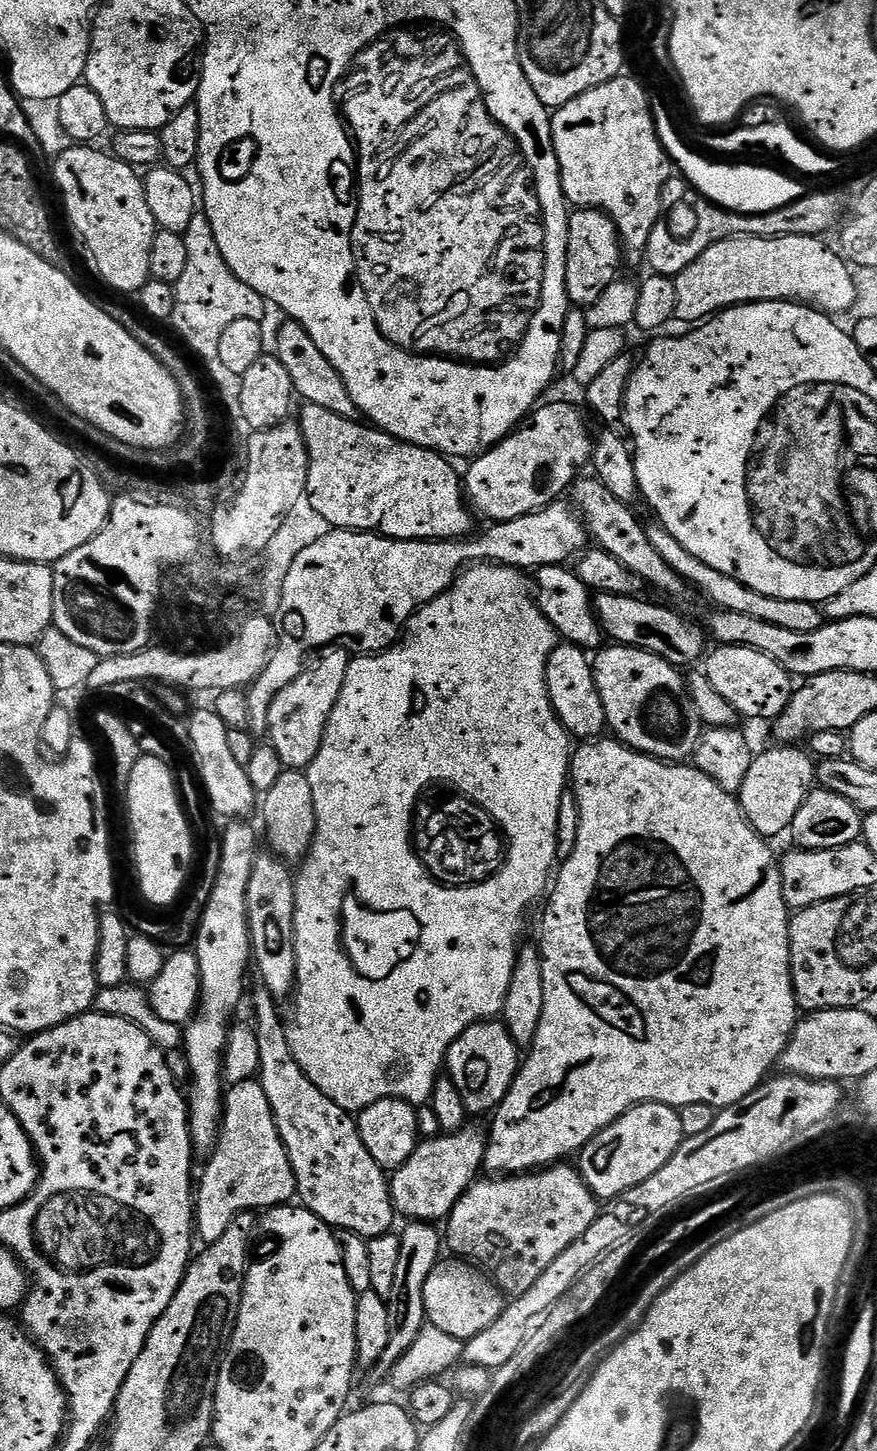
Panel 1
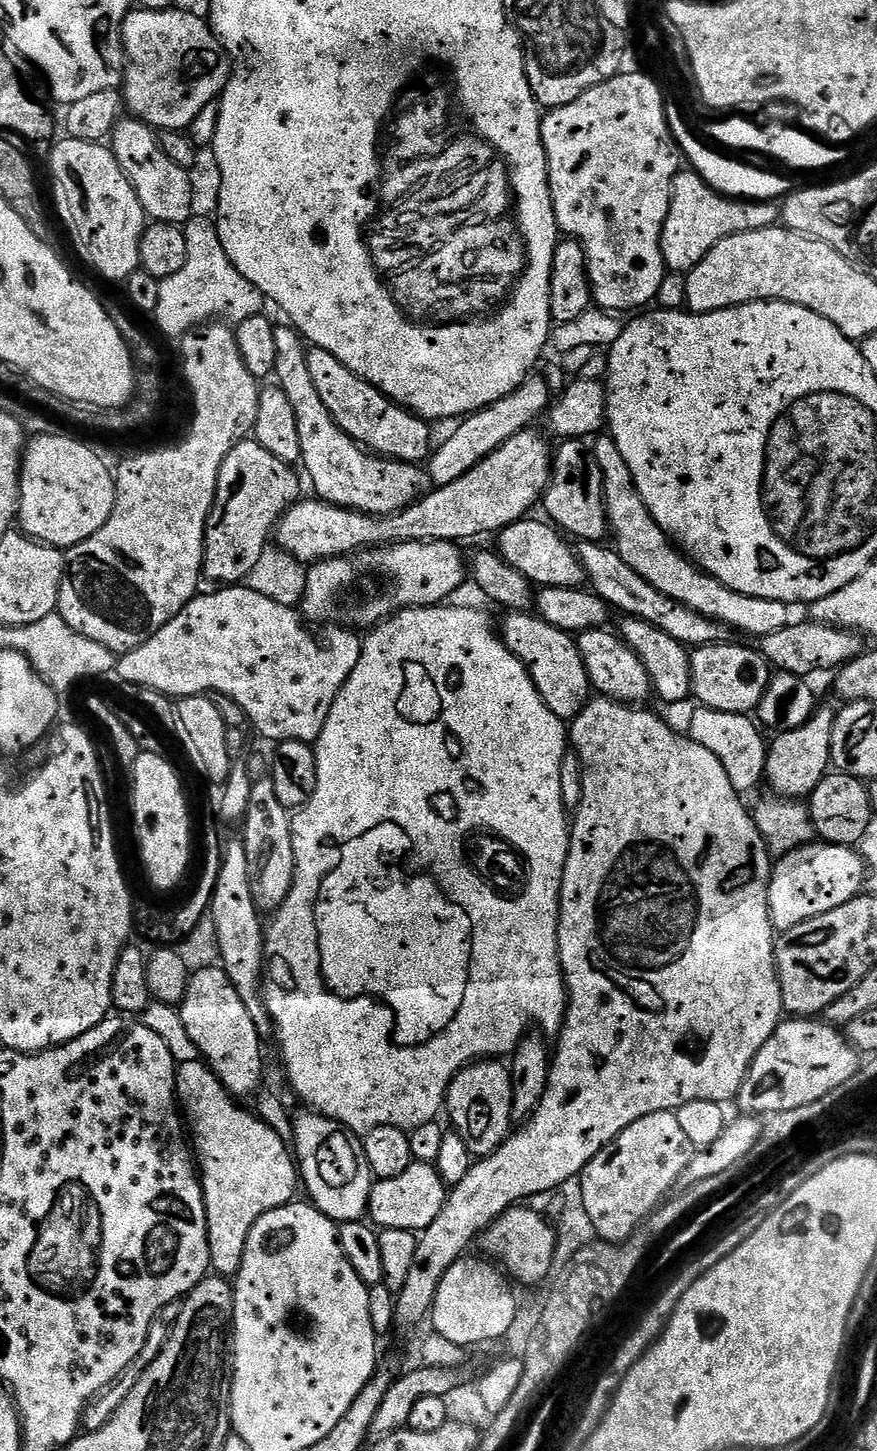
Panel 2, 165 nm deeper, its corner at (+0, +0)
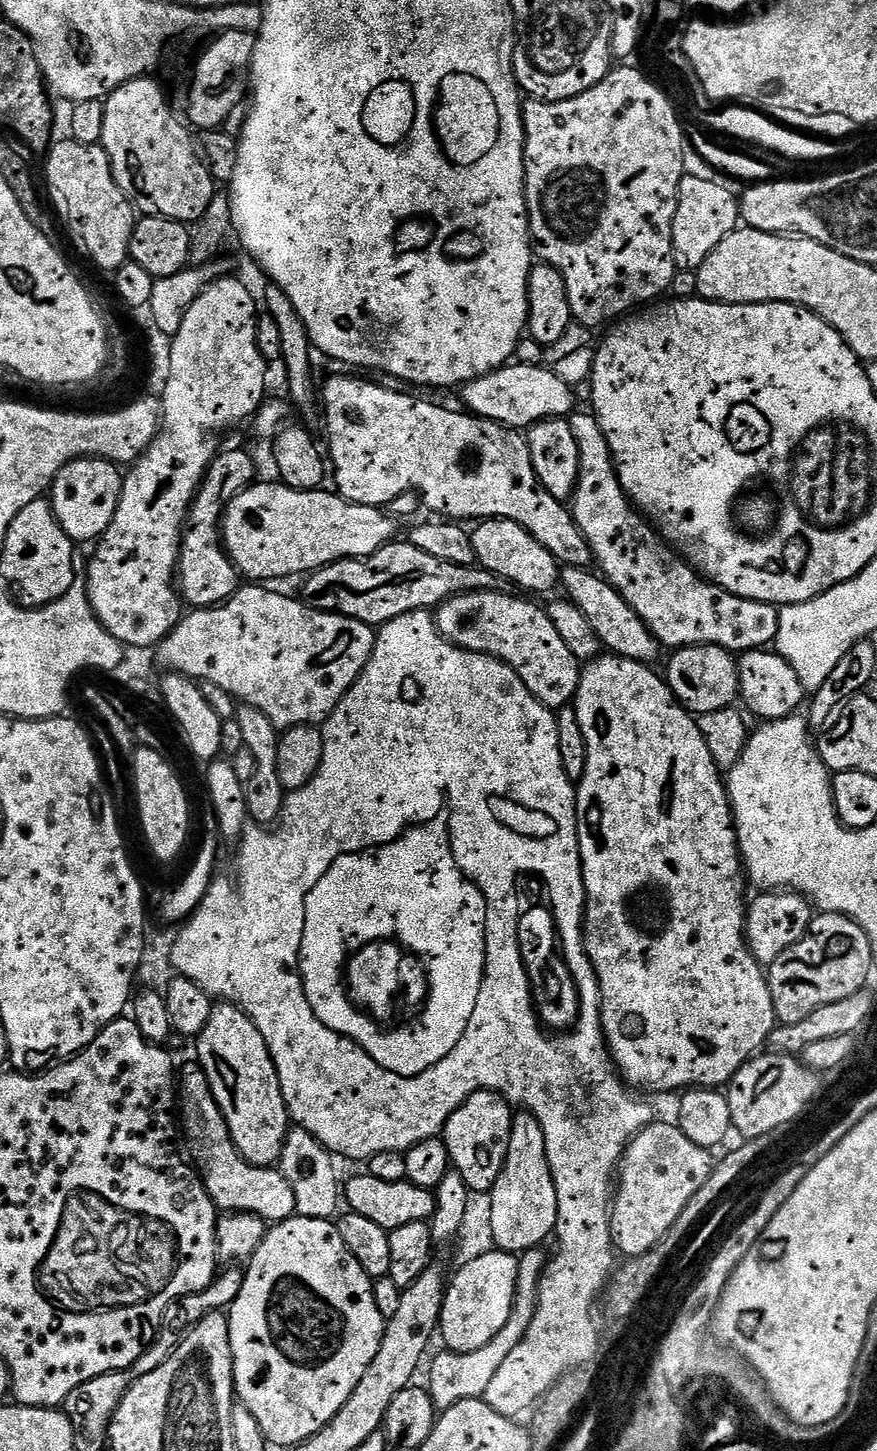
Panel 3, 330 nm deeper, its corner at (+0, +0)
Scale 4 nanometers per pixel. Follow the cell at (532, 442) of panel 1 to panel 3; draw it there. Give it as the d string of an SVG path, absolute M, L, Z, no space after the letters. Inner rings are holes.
M275 482L276 484L260 484L253 483L251 488L247 488L242 494L238 494L229 504L228 510L224 513L222 521L222 543L224 551L228 553L228 557L232 563L236 565L236 571L241 577L248 582L263 582L268 579L282 578L284 575L300 575L311 574L326 567L327 564L337 564L339 560L359 560L361 556L369 556L374 554L385 544L393 543L396 532L397 521L393 517L388 516L384 510L375 508L374 506L362 506L361 504L349 504L343 496L335 491L317 490L314 492L303 492L302 490L294 490L287 488L283 482Z

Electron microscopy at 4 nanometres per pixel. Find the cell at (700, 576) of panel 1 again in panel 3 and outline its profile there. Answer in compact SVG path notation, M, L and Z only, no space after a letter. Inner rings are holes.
M573 411L570 417L580 463L570 511L590 546L599 575L626 598L665 649L692 648L696 644L718 646L733 654L767 649L778 634L780 608L730 594L703 579L687 560L677 555L624 492L606 434L602 434L596 417L591 411L580 411Z

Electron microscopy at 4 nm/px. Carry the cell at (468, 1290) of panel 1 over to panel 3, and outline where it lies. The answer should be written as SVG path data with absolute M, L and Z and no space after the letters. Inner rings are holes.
M491 1251L466 1261L447 1281L438 1329L447 1351L469 1352L486 1346L506 1326L506 1318L510 1318L520 1261L511 1252Z

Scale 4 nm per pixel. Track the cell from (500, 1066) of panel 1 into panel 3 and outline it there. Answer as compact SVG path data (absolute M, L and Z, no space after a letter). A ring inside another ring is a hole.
M483 1090L470 1094L446 1122L442 1139L451 1167L462 1174L469 1193L491 1193L498 1174L506 1162L506 1146L510 1146L510 1126L514 1115L513 1105L496 1092Z

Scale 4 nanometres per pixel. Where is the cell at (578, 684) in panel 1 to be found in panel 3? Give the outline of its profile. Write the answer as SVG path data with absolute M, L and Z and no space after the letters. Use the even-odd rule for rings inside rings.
M467 592L461 596L451 596L439 608L435 609L436 629L445 640L471 652L483 652L485 656L493 656L506 666L510 666L522 678L526 690L538 698L545 706L553 710L569 707L576 699L576 691L580 685L582 671L581 661L570 654L566 642L554 630L554 622L550 622L547 611L528 600L519 600L516 594L506 592Z

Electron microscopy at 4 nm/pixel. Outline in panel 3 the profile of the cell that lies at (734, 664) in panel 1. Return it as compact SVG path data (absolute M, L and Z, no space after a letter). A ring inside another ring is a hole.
M696 644L692 648L678 648L668 660L666 679L668 689L675 694L678 703L693 714L727 709L737 699L740 679L736 669L738 660L724 648L709 644Z

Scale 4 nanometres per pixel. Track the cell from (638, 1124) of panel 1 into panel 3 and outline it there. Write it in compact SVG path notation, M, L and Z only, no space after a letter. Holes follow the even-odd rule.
M648 1124L628 1143L618 1165L618 1183L610 1213L612 1243L624 1258L646 1254L661 1240L712 1173L714 1156L698 1142L690 1142L675 1124Z

